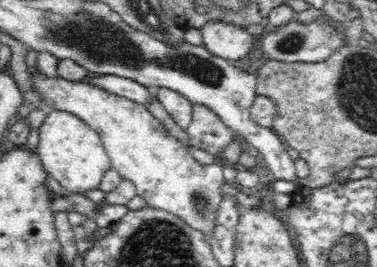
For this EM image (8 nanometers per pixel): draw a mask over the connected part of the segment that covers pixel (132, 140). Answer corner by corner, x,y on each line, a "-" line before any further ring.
38,68
30,74
30,83
32,90
43,96
47,106
74,113
98,132
112,166
123,179
135,186
136,194
147,205
178,216
203,234
203,238
213,238
219,226
215,220
221,208
221,186
227,180
217,162
211,166
201,166
195,162
190,149
182,146
175,136
171,136
144,104
117,96
93,83
70,81
59,75
47,77

